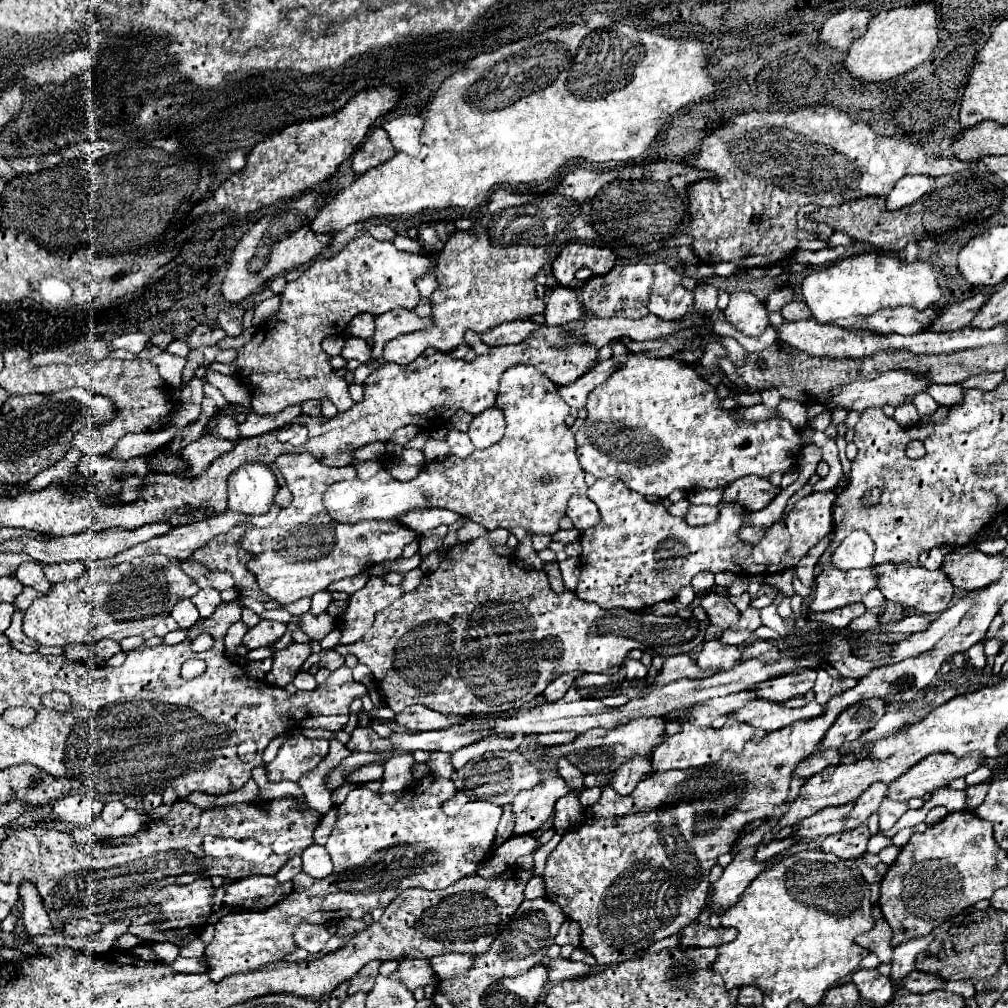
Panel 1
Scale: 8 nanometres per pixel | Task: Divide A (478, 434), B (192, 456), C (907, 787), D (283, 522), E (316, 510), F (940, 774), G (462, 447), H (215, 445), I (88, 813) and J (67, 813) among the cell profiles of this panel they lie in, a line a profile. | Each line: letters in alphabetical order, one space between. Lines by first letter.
A
B H
C F
D E
G
I J

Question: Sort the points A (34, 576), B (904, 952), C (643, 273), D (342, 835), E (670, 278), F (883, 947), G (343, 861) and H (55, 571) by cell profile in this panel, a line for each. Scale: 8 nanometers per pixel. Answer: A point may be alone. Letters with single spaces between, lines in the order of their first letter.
A
B
C
D G
E
F
H

